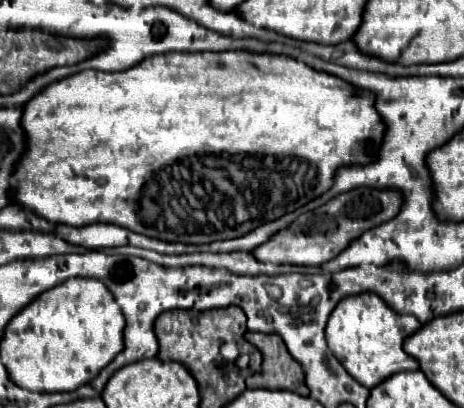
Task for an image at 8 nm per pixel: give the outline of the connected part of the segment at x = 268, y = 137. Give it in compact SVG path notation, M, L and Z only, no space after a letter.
M198 51L198 53L164 53L144 59L142 63L118 71L82 71L62 81L52 83L42 93L32 97L24 105L22 127L28 133L28 153L18 165L18 203L30 207L34 213L46 217L54 223L70 223L82 227L86 223L114 223L126 227L134 233L156 237L162 241L178 243L212 243L220 239L242 237L262 223L270 223L286 213L296 211L298 207L324 195L334 183L334 175L340 167L348 165L366 165L376 159L372 149L382 145L386 125L374 107L374 93L358 89L344 79L316 71L306 63L292 59L288 55L268 55L268 53L250 53L250 51Z

